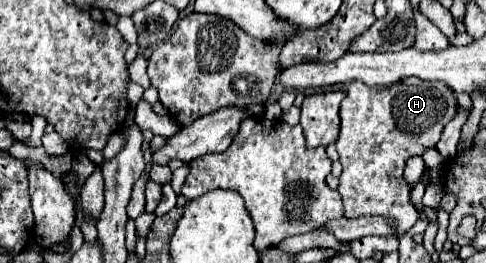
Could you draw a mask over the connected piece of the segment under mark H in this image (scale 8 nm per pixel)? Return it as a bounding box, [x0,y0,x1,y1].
[337,78,457,234]

